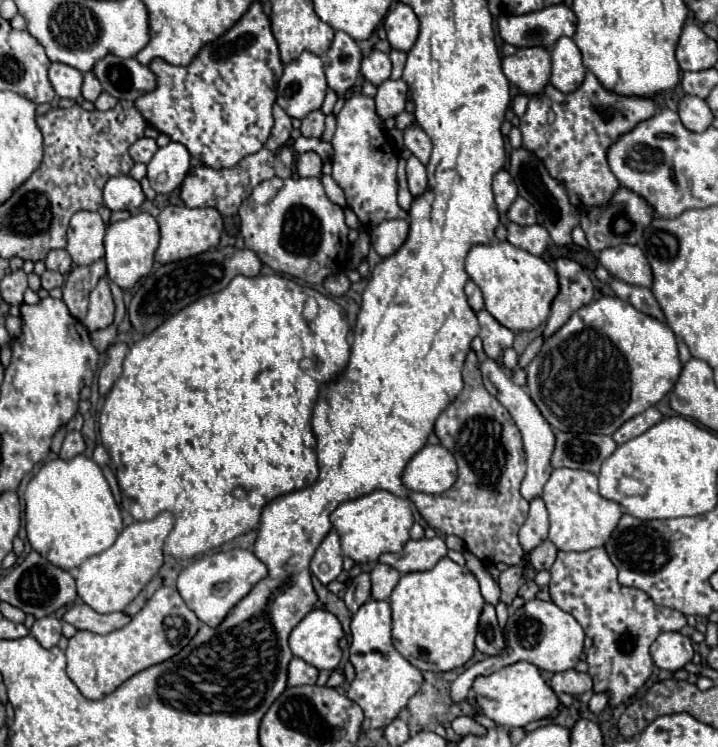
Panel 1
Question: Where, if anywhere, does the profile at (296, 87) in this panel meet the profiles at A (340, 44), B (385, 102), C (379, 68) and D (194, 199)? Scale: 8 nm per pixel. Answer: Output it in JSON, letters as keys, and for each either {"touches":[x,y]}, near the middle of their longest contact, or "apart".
{"A":{"touches":[323,71]},"B":"apart","C":"apart","D":{"touches":[283,109]}}

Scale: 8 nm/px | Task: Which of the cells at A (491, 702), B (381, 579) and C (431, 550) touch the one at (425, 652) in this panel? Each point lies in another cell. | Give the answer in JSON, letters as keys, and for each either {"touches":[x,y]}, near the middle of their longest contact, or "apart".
{"A":"apart","B":{"touches":[394,586]},"C":{"touches":[425,570]}}

